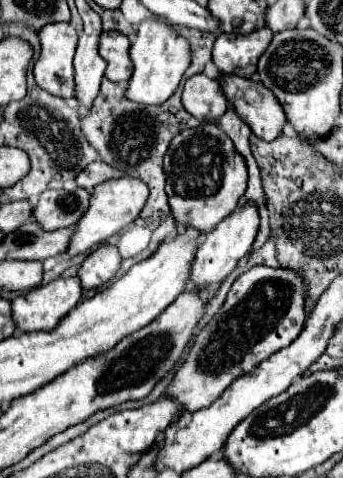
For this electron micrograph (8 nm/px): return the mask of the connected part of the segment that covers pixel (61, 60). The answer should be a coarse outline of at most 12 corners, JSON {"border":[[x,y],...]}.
{"border":[[53,22],[39,32],[33,74],[53,96],[75,98],[77,30]]}

